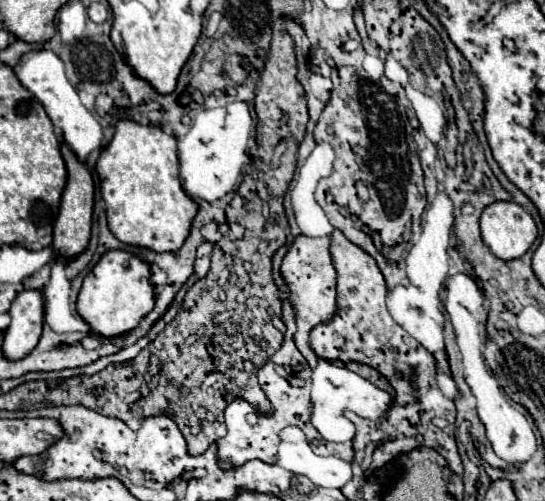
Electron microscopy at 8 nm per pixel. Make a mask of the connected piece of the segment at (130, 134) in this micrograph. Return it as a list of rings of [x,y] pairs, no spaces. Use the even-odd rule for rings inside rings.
[[[118,120],[112,142],[100,150],[96,172],[100,176],[100,190],[106,202],[108,226],[118,240],[134,246],[154,248],[156,252],[174,252],[184,244],[186,236],[190,234],[192,220],[198,214],[198,204],[182,188],[176,136],[166,134],[160,126]]]

